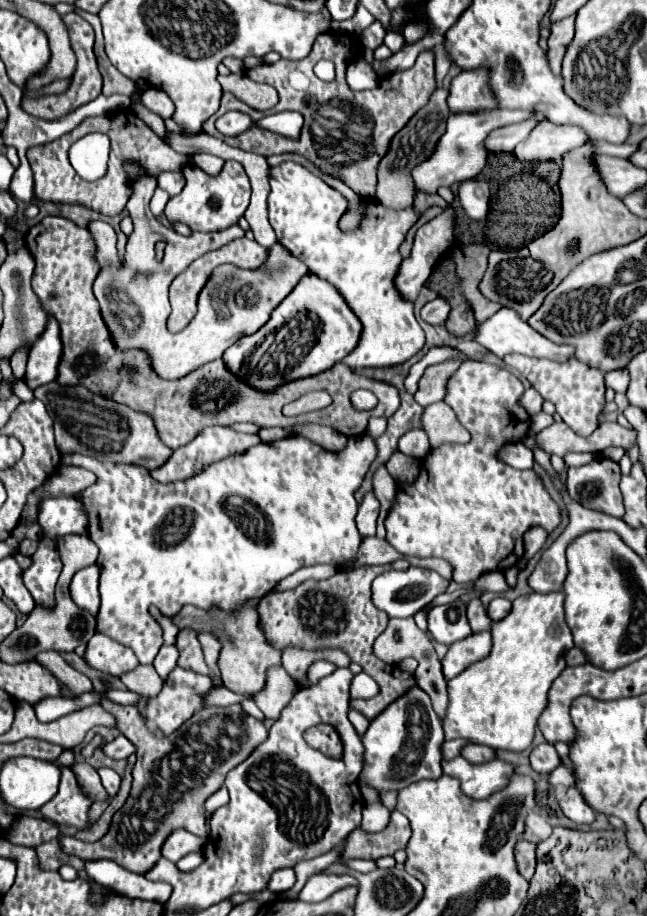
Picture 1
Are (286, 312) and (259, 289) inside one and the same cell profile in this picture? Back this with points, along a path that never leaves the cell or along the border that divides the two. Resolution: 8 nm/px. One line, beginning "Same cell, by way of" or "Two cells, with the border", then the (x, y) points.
Two cells, with the border (237, 342), (243, 335), (252, 335), (267, 323), (271, 313), (278, 307), (278, 304), (285, 300), (286, 296), (298, 285), (298, 282), (309, 273)

